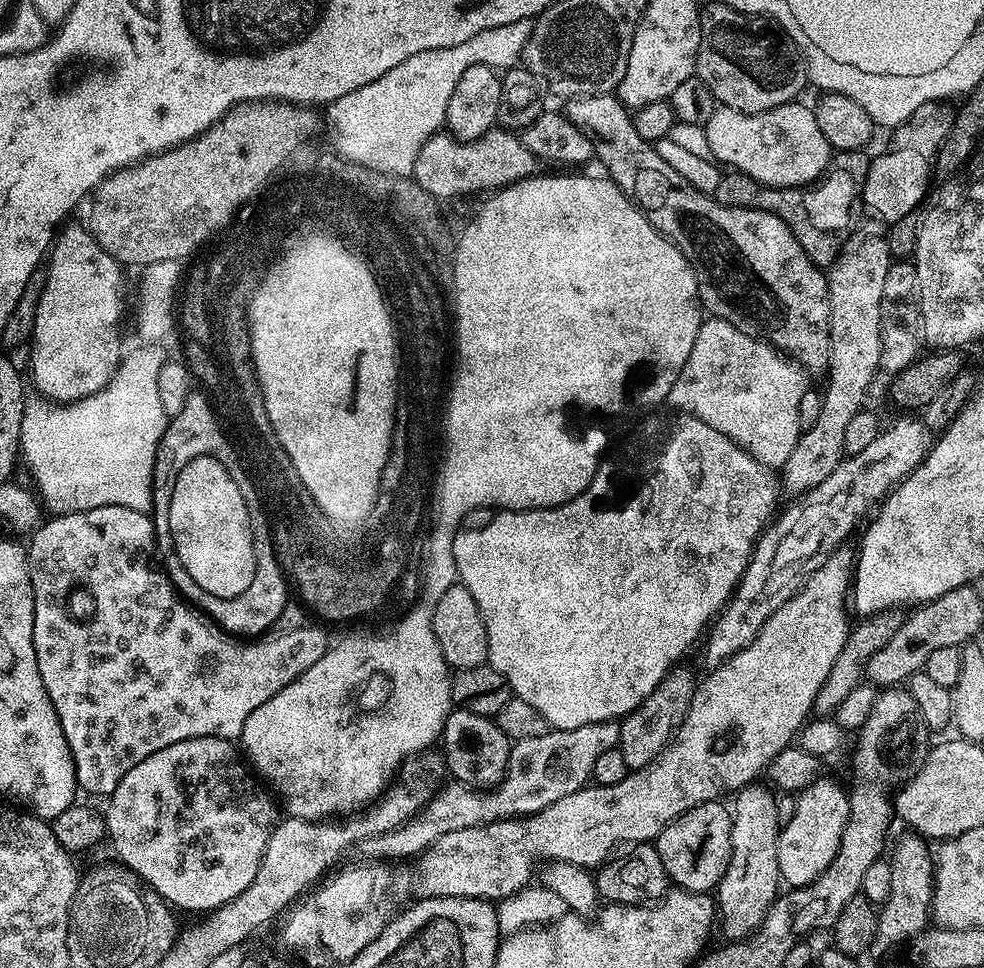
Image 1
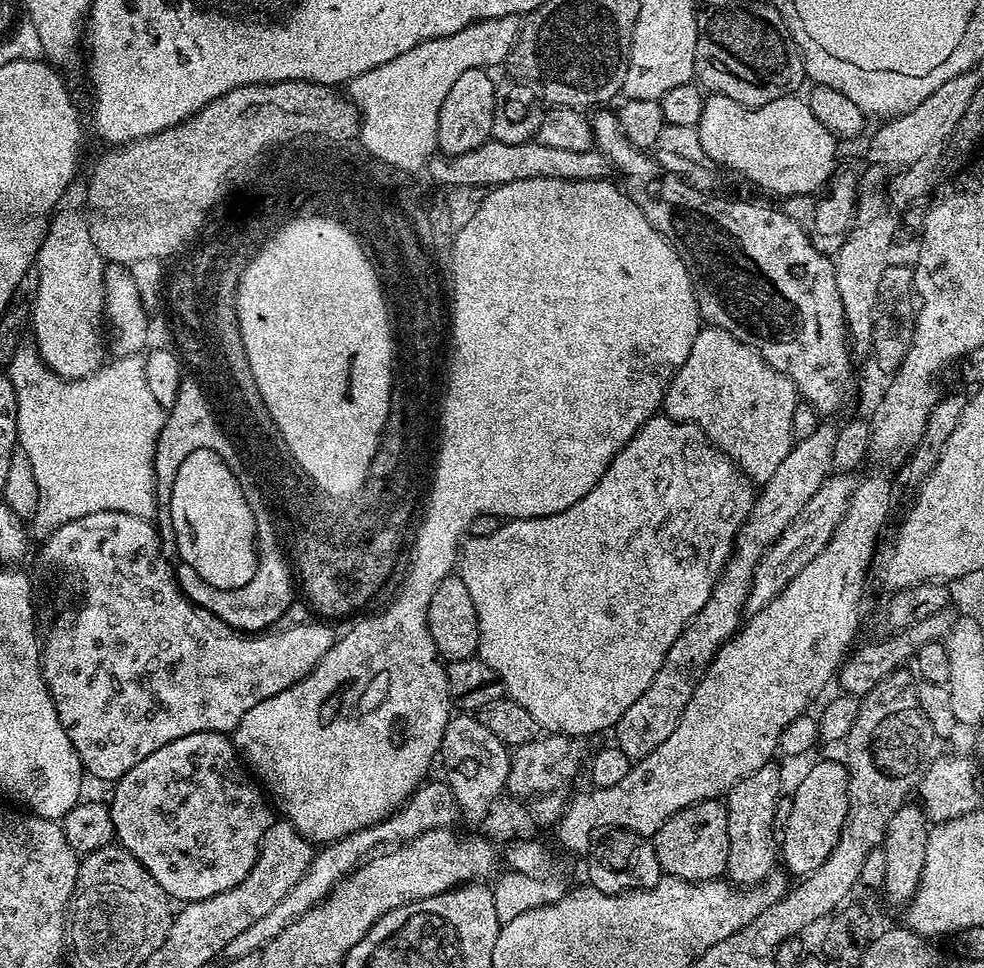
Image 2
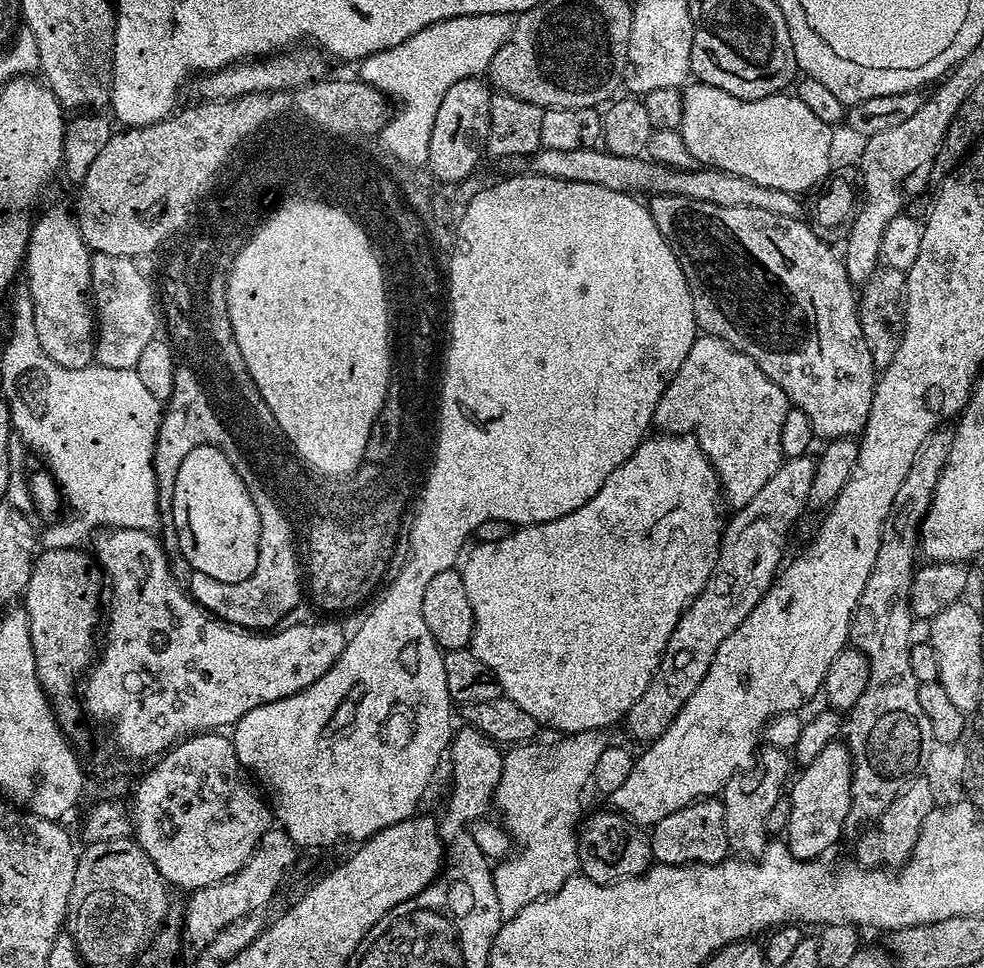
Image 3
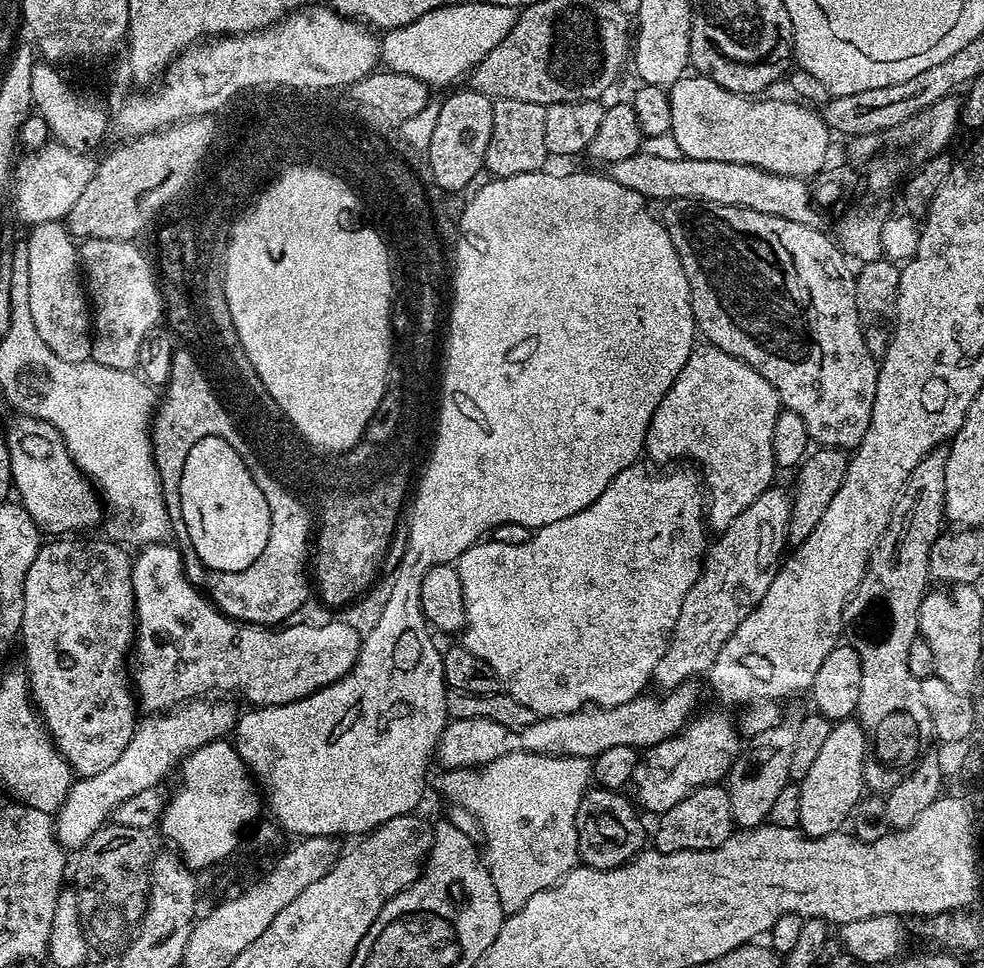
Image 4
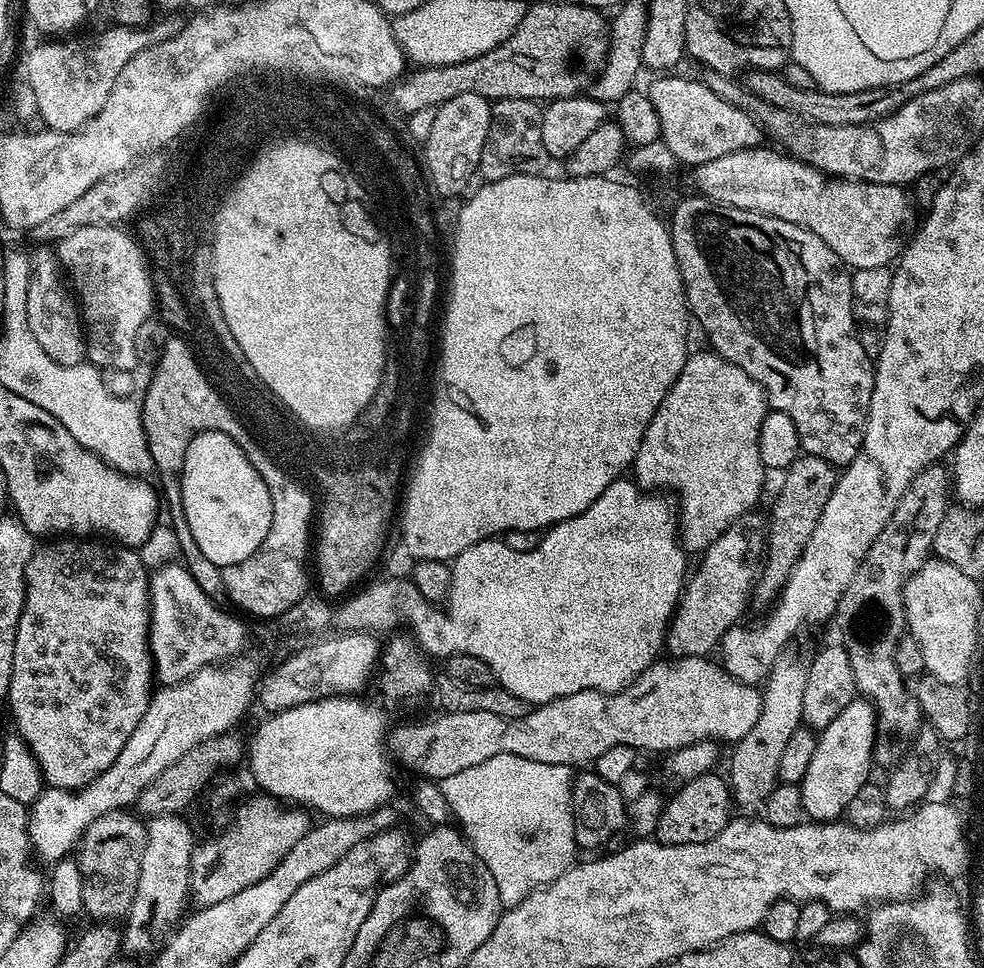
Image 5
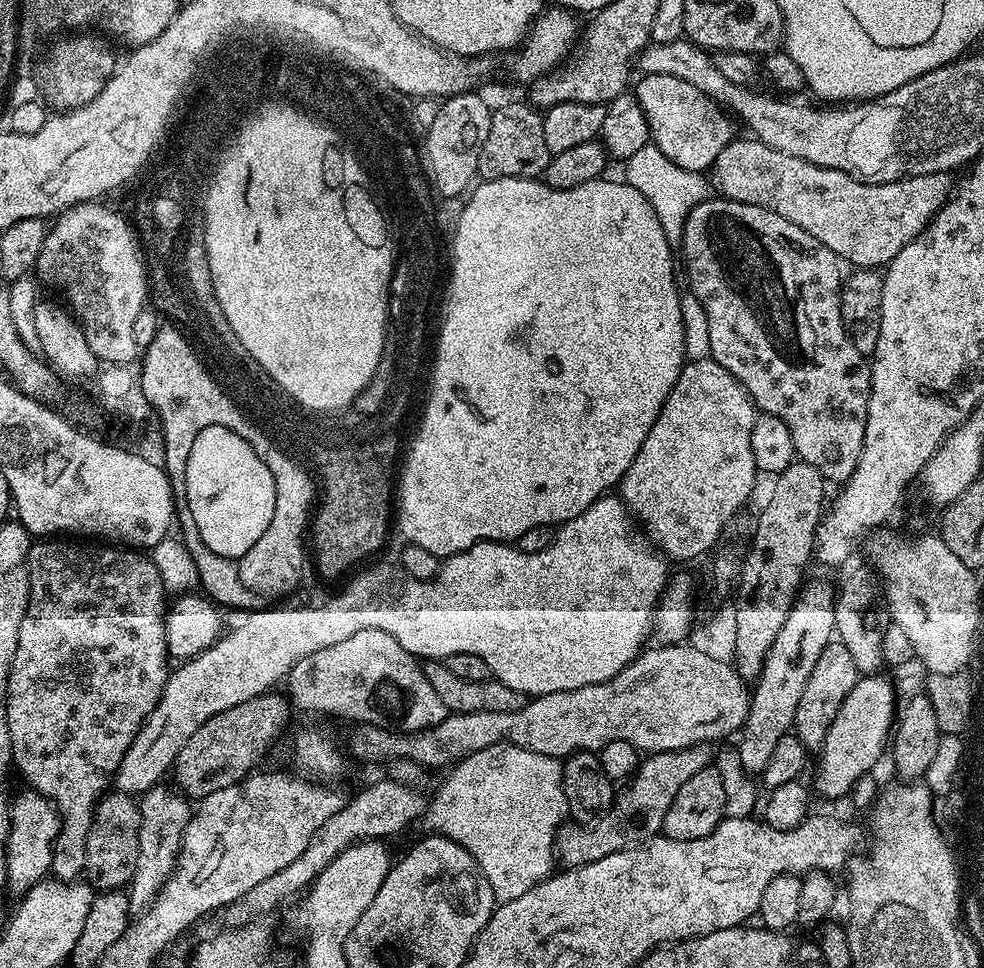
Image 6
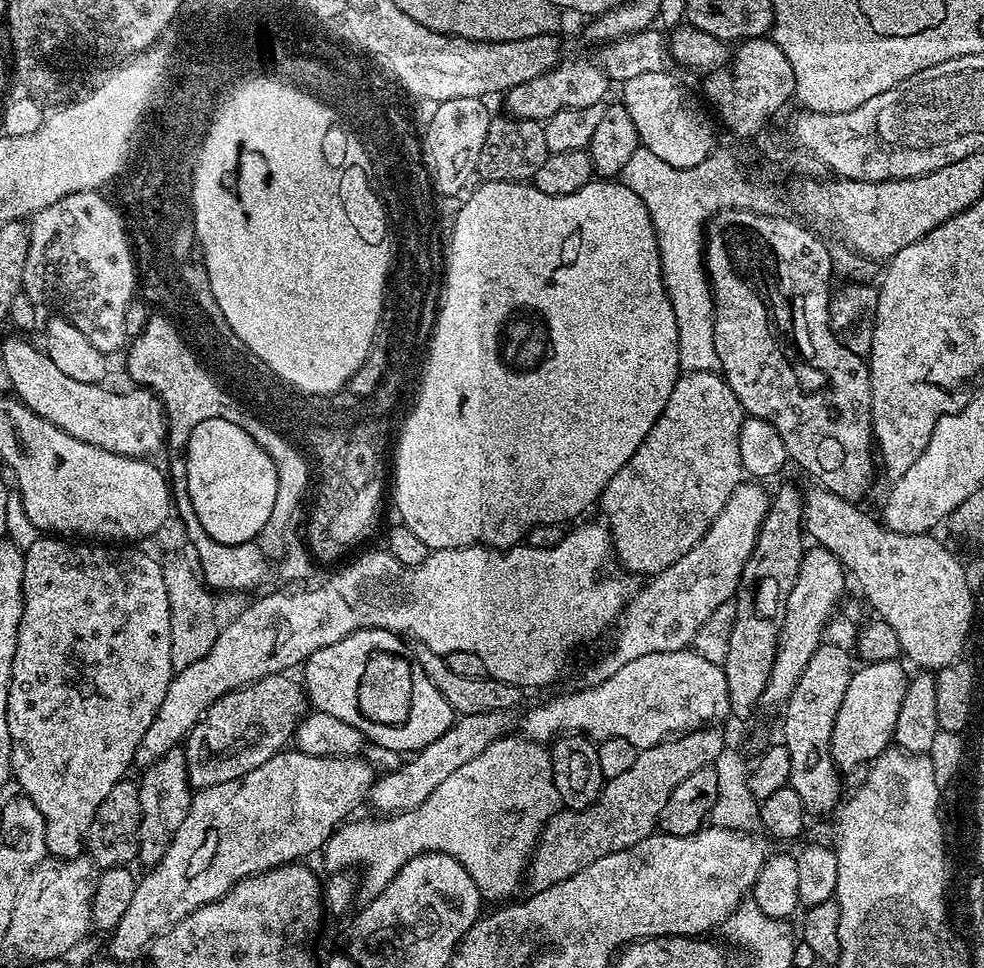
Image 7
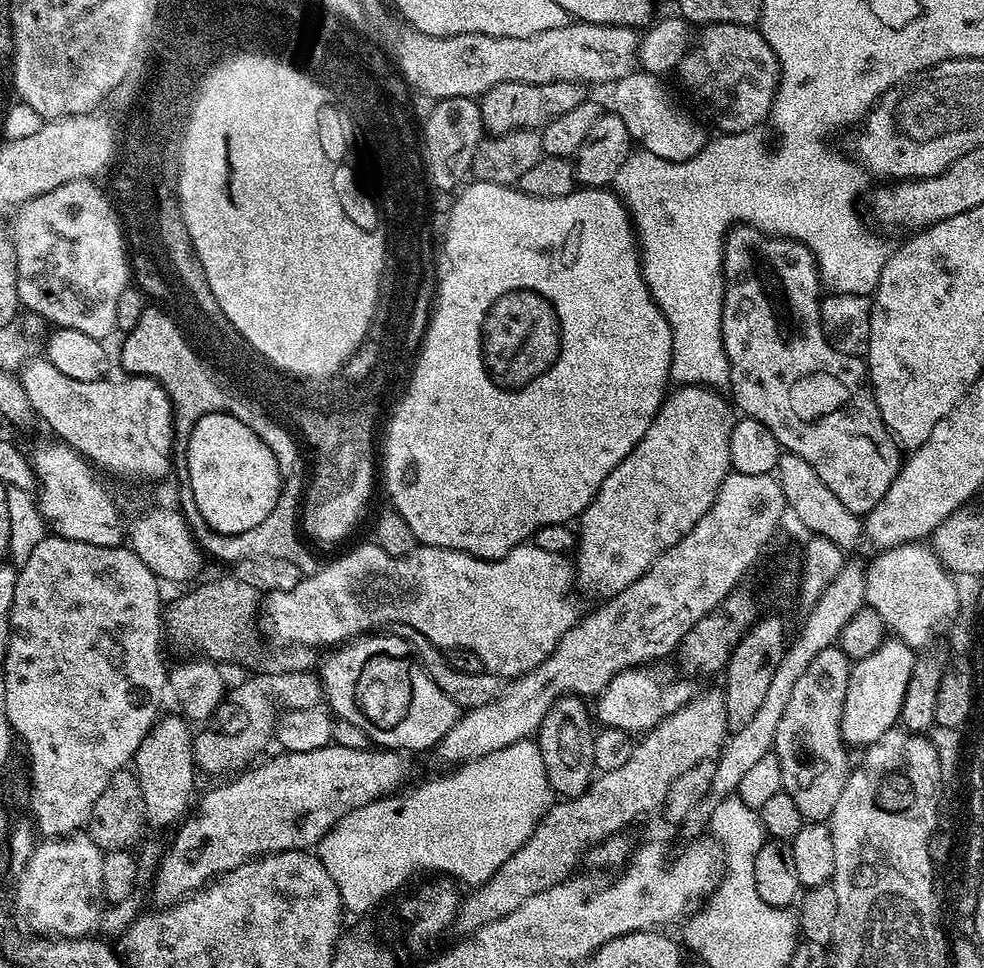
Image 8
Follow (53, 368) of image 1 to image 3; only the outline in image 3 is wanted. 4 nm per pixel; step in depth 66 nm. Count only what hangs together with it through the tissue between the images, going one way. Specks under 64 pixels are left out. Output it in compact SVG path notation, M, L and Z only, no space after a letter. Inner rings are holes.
M52 208L48 216L35 217L28 239L28 255L23 262L23 267L28 268L26 283L34 306L34 330L38 330L38 342L42 342L42 350L46 350L49 358L58 362L58 366L66 366L70 370L87 368L94 360L94 304L90 299L92 257L93 253L76 224L75 215L69 209L67 212L64 208Z

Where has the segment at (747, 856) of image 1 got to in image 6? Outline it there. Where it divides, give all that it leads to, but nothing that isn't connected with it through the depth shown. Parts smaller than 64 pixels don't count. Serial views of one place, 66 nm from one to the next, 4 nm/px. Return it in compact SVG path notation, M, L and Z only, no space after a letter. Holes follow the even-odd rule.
M812 584L806 588L793 600L792 609L786 614L786 622L782 630L778 630L778 638L774 638L774 646L770 646L750 692L748 717L738 736L742 766L749 774L763 773L774 746L778 746L778 738L793 731L798 701L802 698L806 682L810 680L810 670L814 670L818 654L822 654L822 650L826 650L826 646L834 640L834 588L828 584Z

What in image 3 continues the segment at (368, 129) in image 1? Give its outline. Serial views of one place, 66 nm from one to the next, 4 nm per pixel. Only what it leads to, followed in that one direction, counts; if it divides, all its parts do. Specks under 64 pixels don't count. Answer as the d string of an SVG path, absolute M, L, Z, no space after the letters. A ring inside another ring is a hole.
M470 14L439 20L426 26L426 30L418 30L418 34L406 38L406 42L398 42L398 46L390 46L390 50L375 52L359 61L358 76L366 76L373 83L380 84L384 95L393 101L400 100L400 109L391 113L392 126L385 132L385 140L388 140L392 151L397 153L396 158L410 165L427 165L430 130L434 130L434 118L438 115L442 94L446 94L446 90L450 90L454 82L471 80L487 73L490 62L494 62L494 54L498 54L498 50L502 50L502 46L510 38L513 23L513 17L509 14Z

